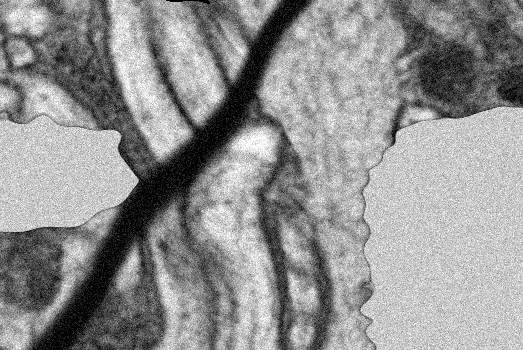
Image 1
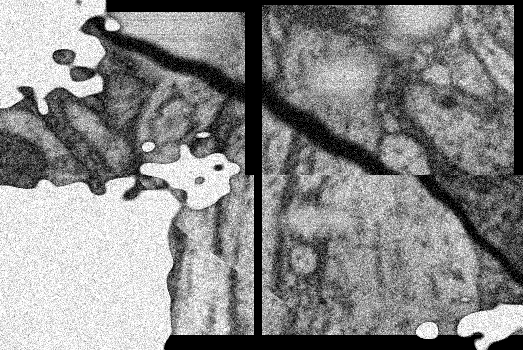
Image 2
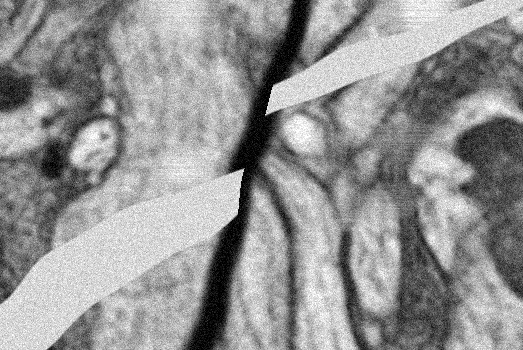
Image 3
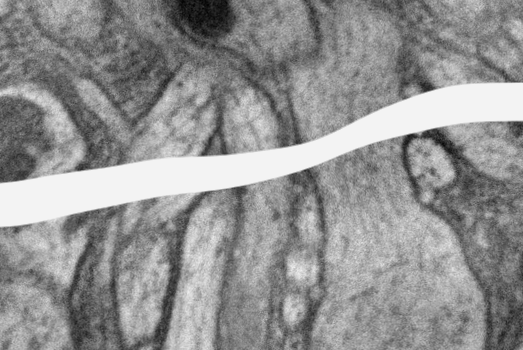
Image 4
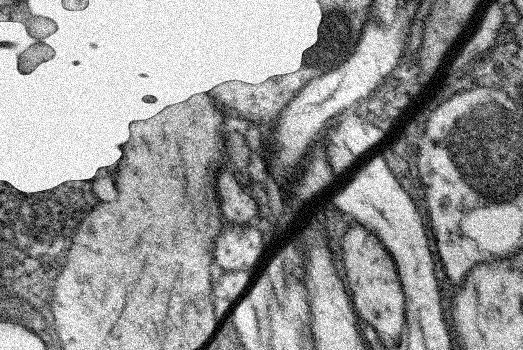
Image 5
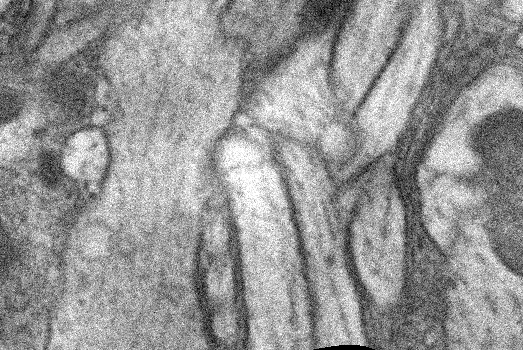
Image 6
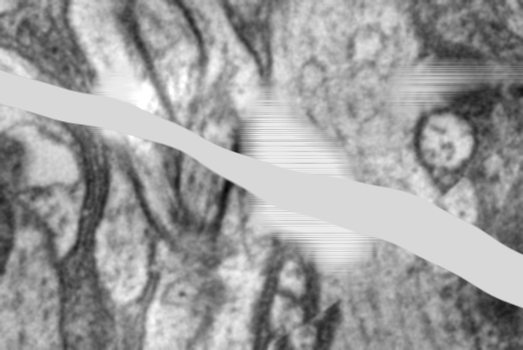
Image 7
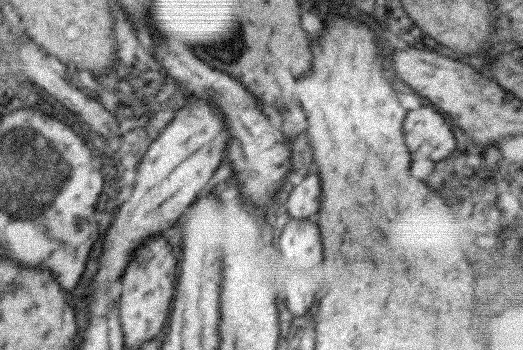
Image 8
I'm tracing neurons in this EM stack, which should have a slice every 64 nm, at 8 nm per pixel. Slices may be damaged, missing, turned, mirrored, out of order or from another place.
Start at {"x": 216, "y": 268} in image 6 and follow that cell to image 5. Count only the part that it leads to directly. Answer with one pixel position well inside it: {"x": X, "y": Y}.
{"x": 239, "y": 248}

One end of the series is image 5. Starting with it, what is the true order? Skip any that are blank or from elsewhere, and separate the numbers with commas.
5, 8, 4, 2, 3, 6, 1, 7

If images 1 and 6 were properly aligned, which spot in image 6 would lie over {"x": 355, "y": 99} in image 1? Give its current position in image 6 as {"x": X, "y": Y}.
{"x": 139, "y": 126}

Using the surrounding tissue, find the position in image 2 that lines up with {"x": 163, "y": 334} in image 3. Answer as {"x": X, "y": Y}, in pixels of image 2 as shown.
{"x": 407, "y": 266}

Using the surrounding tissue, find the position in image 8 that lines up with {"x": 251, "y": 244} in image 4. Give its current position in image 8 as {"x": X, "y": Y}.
{"x": 248, "y": 234}

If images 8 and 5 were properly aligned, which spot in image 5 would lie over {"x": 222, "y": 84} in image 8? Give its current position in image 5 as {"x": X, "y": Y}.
{"x": 320, "y": 85}

